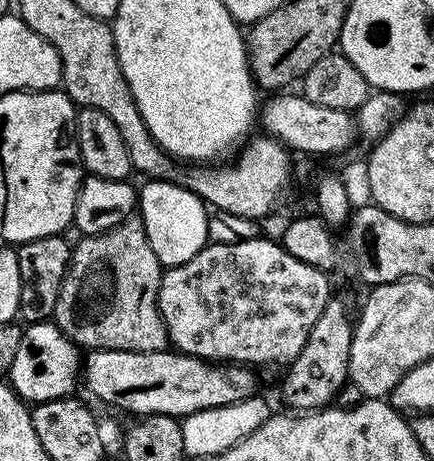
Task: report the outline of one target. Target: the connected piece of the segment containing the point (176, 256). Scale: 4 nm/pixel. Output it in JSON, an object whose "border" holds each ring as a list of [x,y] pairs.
{"border":[[[149,180],[144,184],[146,186],[139,190],[139,217],[155,256],[159,256],[165,268],[187,264],[187,260],[198,254],[211,238],[210,211],[206,203],[202,202],[198,194],[173,180]]]}

